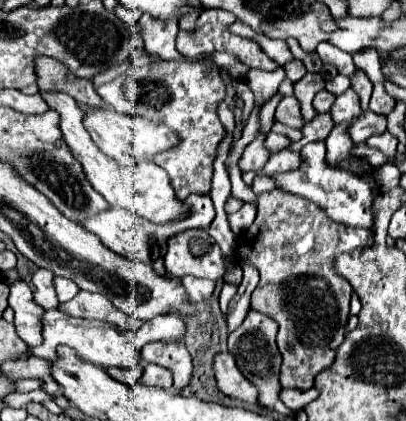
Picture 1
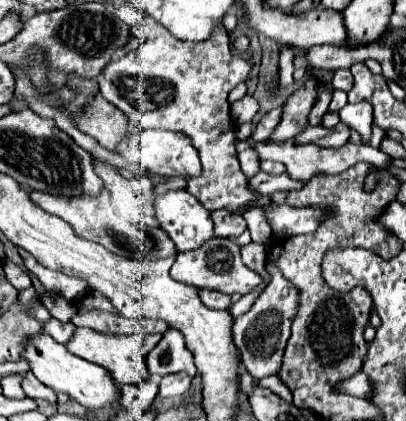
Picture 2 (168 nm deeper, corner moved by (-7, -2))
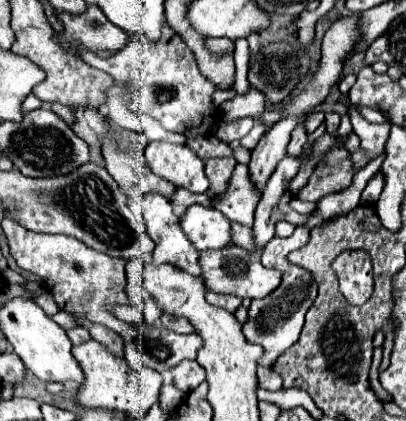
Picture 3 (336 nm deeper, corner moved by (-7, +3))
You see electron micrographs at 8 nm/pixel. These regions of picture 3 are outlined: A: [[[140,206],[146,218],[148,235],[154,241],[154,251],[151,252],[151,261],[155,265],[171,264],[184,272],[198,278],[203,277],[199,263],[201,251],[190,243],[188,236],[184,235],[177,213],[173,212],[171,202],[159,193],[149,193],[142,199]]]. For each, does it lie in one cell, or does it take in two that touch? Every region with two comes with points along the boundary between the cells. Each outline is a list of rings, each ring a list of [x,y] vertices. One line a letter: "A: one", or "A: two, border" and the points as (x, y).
A: one

